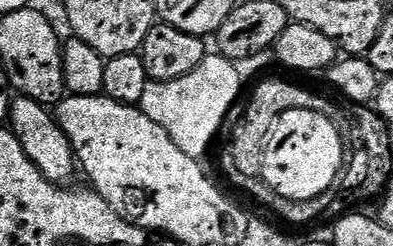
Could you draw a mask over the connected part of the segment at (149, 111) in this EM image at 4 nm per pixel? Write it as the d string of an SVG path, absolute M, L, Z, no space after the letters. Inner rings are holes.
M208 55L189 75L172 81L148 80L141 108L157 127L161 127L185 151L185 155L203 159L211 140L219 133L231 104L239 97L243 81L239 78L240 66L222 55Z

